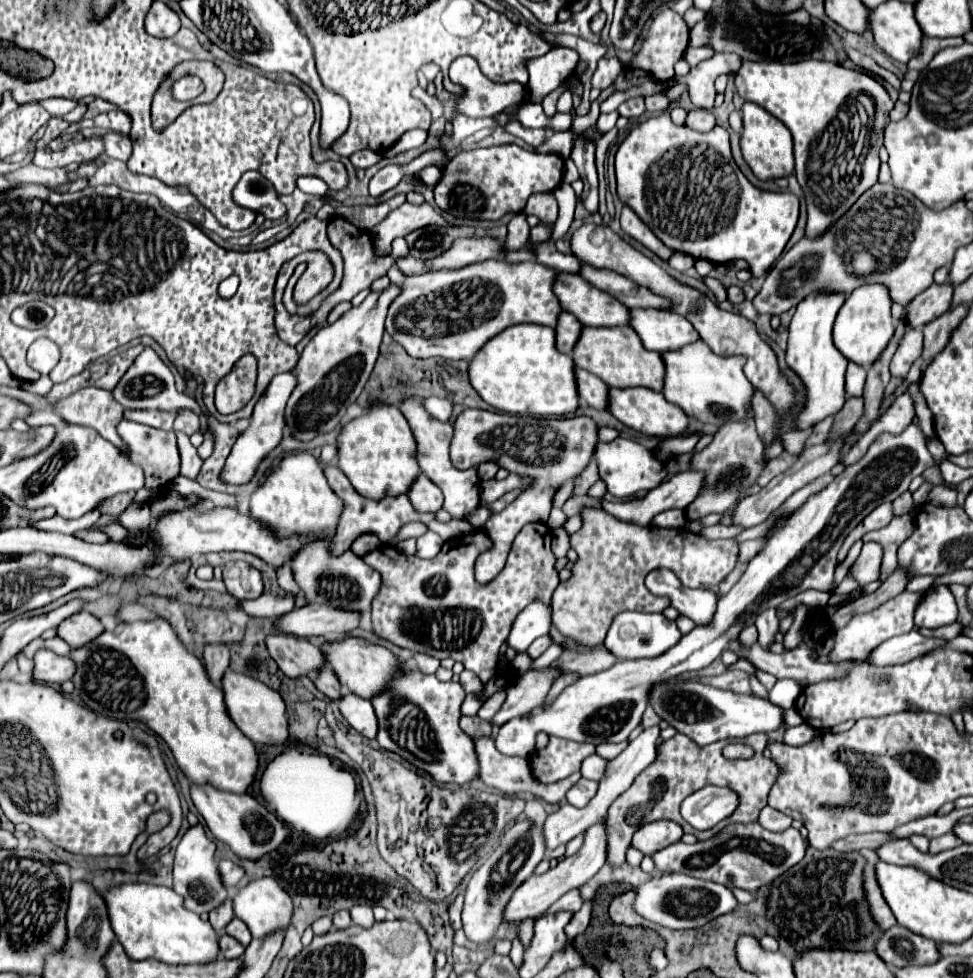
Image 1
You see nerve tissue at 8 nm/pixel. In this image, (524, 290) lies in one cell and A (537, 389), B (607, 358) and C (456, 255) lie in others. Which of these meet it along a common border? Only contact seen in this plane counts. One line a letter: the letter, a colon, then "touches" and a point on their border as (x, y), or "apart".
A: touches (510, 326)
B: apart
C: touches (462, 266)

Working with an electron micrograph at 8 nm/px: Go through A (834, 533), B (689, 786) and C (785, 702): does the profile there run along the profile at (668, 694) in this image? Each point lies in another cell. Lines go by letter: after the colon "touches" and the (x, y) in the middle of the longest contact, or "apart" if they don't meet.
A: touches (656, 686)
B: touches (698, 744)
C: touches (777, 704)

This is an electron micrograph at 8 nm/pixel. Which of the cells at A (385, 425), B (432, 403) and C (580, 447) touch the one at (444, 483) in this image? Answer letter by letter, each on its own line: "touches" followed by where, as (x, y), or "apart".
A: touches (415, 438)
B: touches (431, 414)
C: touches (449, 454)

